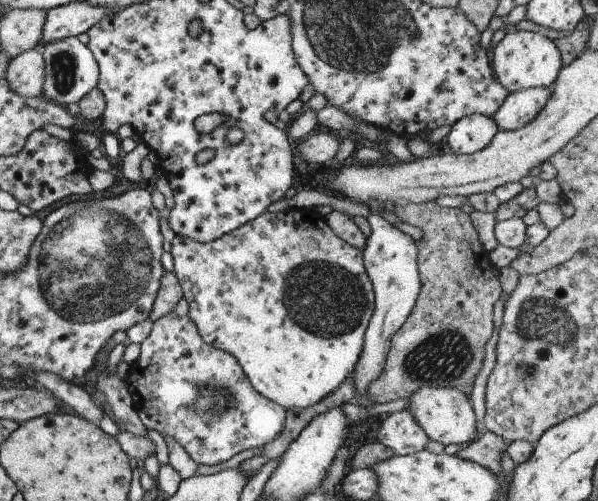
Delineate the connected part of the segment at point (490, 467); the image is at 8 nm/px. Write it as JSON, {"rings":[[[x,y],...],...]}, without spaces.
{"rings":[[[487,430],[471,445],[457,452],[456,456],[478,463],[481,467],[485,467],[487,471],[498,475],[502,470],[501,455],[505,453],[507,446],[506,439]]]}

